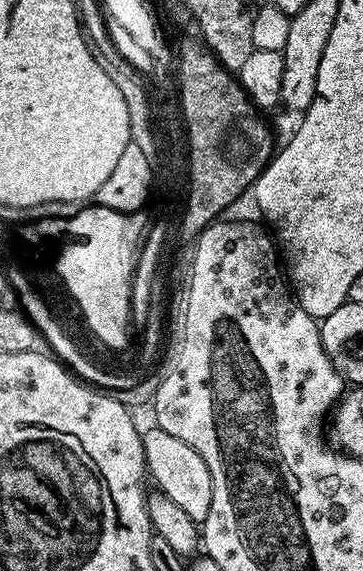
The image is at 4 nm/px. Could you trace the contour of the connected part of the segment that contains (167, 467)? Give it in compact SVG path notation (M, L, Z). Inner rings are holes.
M151 426L148 432L142 433L143 449L147 463L147 475L154 487L163 492L176 506L181 506L189 518L202 522L209 514L209 505L213 503L213 478L209 474L209 466L205 466L205 458L181 442L181 438L173 438L166 430Z

